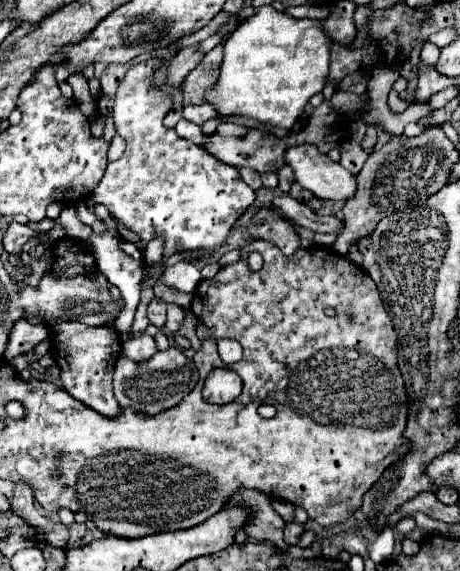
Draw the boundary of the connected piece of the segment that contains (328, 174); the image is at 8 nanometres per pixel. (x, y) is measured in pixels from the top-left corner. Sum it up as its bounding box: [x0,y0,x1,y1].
[286,146,356,200]

